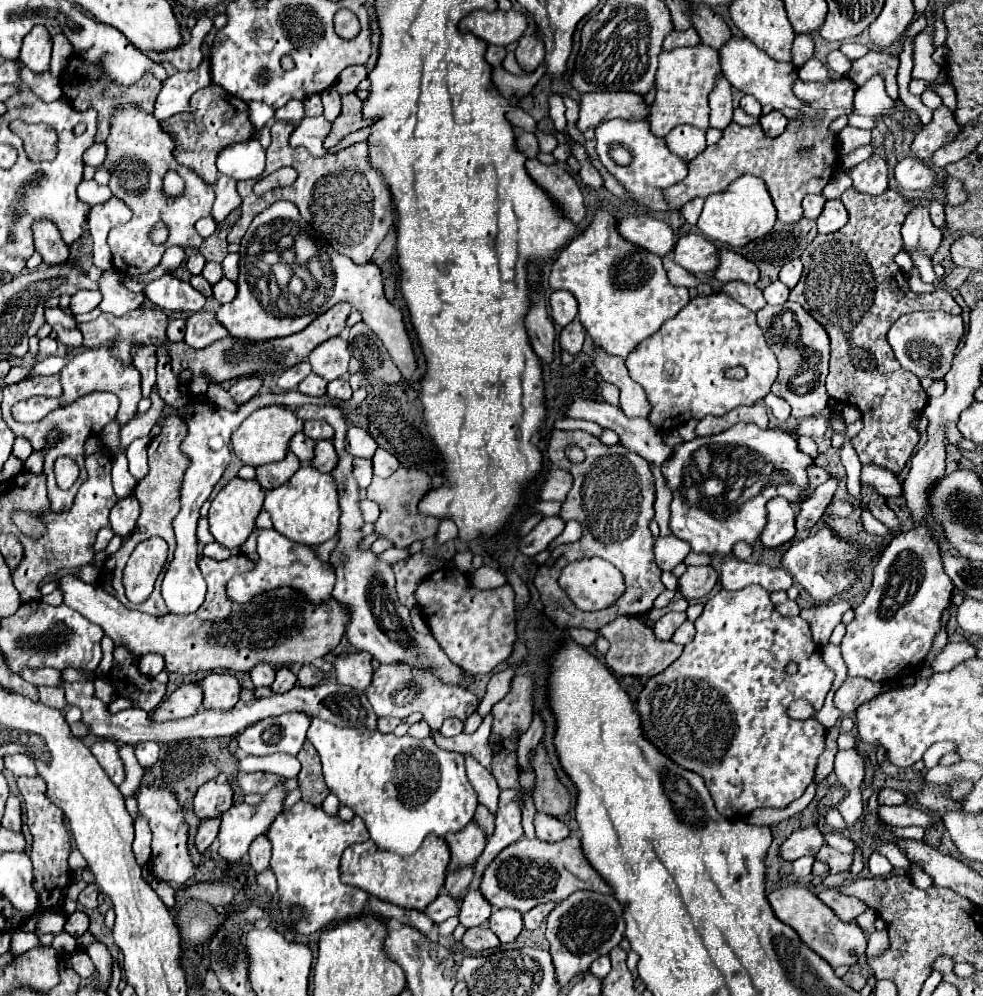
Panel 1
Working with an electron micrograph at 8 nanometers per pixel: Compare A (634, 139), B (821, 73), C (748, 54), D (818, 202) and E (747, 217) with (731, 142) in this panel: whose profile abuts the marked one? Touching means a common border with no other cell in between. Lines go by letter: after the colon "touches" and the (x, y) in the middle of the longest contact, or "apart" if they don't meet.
A: touches (675, 184)
B: touches (814, 81)
C: touches (797, 100)
D: touches (804, 198)
E: touches (756, 177)

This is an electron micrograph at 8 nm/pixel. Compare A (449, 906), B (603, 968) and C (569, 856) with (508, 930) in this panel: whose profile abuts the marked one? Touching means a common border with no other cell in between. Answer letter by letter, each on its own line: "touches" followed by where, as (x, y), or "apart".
A: apart
B: apart
C: touches (508, 907)

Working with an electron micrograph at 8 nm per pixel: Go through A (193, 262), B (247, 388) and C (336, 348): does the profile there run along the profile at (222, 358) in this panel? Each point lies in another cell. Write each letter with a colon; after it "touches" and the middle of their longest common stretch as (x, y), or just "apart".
A: apart
B: touches (251, 374)
C: touches (321, 343)

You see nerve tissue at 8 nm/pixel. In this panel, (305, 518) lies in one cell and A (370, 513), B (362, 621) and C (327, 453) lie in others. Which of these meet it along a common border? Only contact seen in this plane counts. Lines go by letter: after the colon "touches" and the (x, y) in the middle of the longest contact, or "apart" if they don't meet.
A: apart
B: touches (337, 501)
C: touches (318, 469)

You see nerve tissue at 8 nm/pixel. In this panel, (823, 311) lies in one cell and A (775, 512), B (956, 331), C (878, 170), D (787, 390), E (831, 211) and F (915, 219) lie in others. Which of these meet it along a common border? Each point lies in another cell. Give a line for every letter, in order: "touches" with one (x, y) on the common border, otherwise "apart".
A: apart
B: touches (896, 320)
C: touches (868, 193)
D: touches (828, 337)
E: touches (844, 224)
F: touches (902, 226)

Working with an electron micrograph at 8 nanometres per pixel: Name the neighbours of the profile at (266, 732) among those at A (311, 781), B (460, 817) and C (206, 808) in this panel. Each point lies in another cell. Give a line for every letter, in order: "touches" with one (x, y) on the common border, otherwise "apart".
A: touches (301, 747)
B: touches (308, 728)
C: apart

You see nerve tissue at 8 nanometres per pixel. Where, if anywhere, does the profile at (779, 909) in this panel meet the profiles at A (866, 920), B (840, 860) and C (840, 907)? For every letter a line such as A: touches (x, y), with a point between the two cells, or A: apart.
A: touches (861, 927)
B: apart
C: touches (832, 909)

